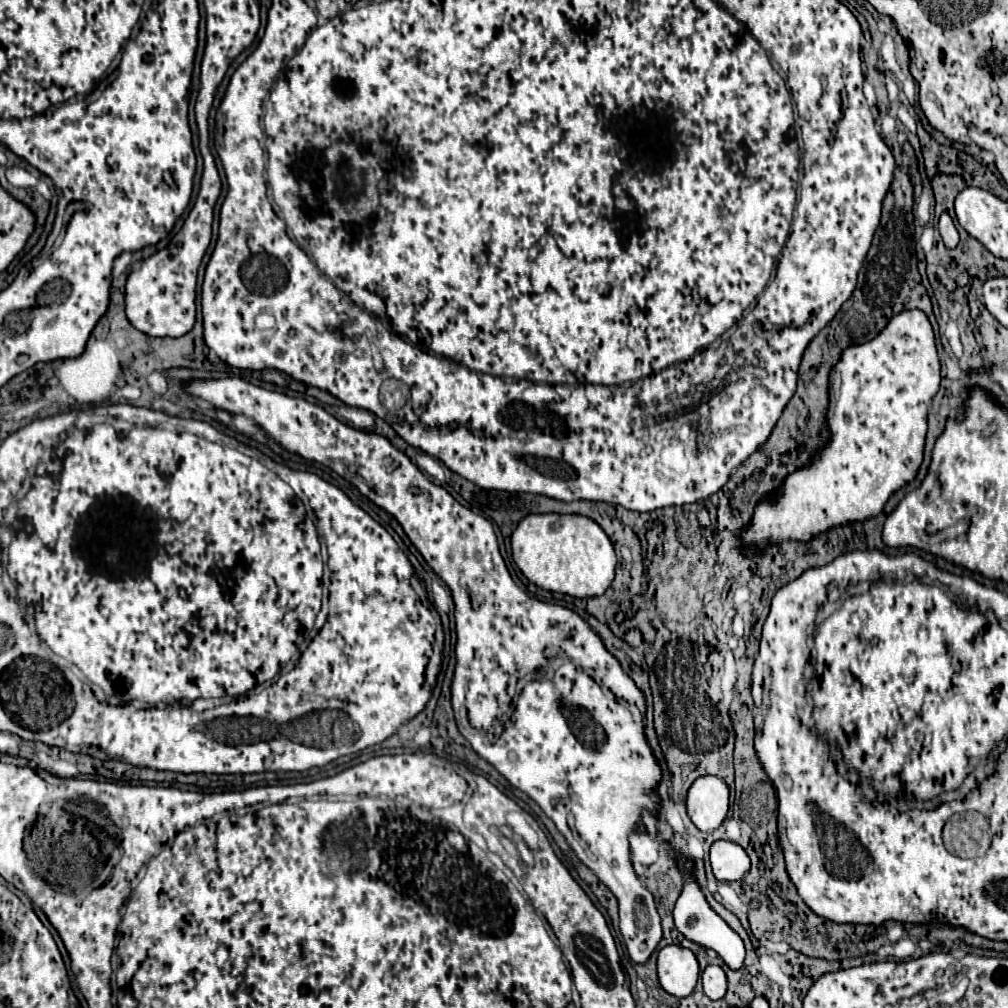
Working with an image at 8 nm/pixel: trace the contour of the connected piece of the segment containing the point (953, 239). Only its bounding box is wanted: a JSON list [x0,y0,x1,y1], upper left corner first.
[939,214,959,248]

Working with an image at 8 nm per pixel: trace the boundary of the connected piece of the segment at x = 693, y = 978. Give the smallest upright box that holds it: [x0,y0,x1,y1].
[657,944,699,998]

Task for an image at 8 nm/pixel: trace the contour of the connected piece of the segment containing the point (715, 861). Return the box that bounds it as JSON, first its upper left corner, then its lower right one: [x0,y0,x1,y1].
[709,840,749,882]

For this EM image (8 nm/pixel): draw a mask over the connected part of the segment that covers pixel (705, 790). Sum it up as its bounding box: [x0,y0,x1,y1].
[687,776,729,832]

